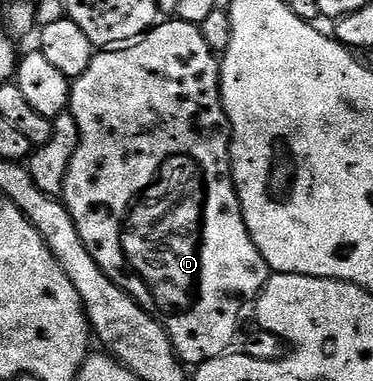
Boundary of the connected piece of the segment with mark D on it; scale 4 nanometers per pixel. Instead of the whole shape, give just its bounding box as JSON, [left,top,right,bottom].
[63,17,271,365]

